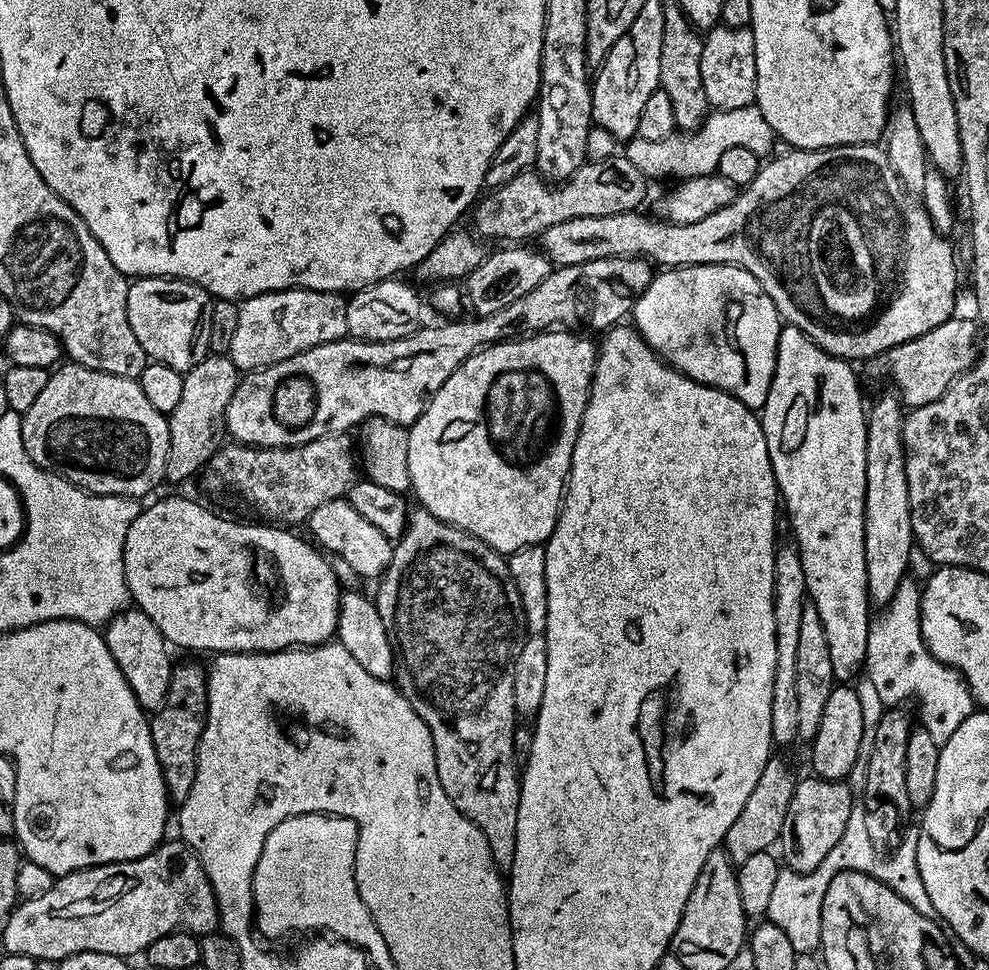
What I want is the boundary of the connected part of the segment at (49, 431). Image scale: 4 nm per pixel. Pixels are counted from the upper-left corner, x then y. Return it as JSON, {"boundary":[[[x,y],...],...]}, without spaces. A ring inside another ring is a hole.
{"boundary":[[[65,363],[49,375],[42,394],[38,394],[34,406],[23,413],[20,425],[24,448],[37,466],[56,472],[98,496],[144,498],[147,492],[155,490],[159,480],[165,479],[164,467],[170,446],[168,416],[150,406],[150,398],[142,394],[136,380]]]}

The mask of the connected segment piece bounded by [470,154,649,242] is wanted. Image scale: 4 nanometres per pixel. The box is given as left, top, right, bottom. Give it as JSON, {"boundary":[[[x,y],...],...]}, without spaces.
{"boundary":[[[624,154],[605,160],[588,160],[569,180],[557,187],[560,188],[557,192],[548,189],[551,187],[539,172],[529,170],[481,195],[470,212],[471,227],[489,232],[496,240],[504,240],[500,242],[528,242],[531,236],[532,239],[538,238],[550,226],[570,222],[570,218],[602,218],[610,214],[635,212],[641,207],[640,192],[646,191],[648,184],[638,166],[634,166],[634,162],[630,162]]]}

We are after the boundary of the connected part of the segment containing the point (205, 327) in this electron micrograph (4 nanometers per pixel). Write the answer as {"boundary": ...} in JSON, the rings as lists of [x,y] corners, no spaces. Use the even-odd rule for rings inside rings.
{"boundary":[[[141,276],[128,285],[126,310],[130,318],[130,330],[134,330],[134,338],[138,338],[149,361],[165,364],[183,374],[198,366],[198,362],[209,355],[213,303],[213,297],[205,288],[189,280]]]}

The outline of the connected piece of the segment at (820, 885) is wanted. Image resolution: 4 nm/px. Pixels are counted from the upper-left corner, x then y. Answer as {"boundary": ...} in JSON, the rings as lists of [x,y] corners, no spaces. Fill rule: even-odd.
{"boundary":[[[854,806],[850,810],[846,830],[842,830],[842,838],[838,838],[830,854],[826,854],[826,858],[822,858],[822,862],[814,870],[809,872],[781,870],[770,898],[767,919],[777,924],[782,934],[786,934],[786,938],[790,938],[798,954],[815,953],[819,949],[822,934],[822,898],[826,898],[826,889],[840,872],[864,872],[867,876],[872,876],[890,886],[890,890],[894,890],[902,898],[906,898],[906,902],[910,902],[910,906],[914,906],[918,914],[935,917],[934,902],[930,902],[930,894],[926,894],[926,886],[922,886],[922,874],[918,874],[917,850],[918,831],[908,830],[894,851],[880,853],[874,842],[870,842],[863,807]]]}

